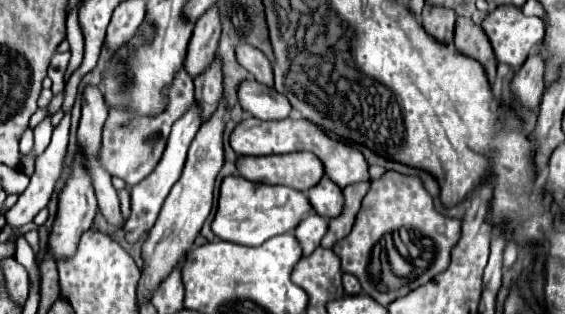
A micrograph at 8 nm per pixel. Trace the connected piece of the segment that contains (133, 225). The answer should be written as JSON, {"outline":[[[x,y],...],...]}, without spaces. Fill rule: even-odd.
{"outline":[[[195,104],[193,108],[189,108],[189,112],[179,118],[175,124],[173,124],[173,130],[171,130],[171,136],[167,140],[167,148],[163,152],[163,158],[161,162],[157,164],[157,168],[143,180],[139,182],[133,190],[131,190],[131,218],[125,222],[123,230],[125,230],[125,240],[129,244],[135,244],[145,232],[149,232],[157,220],[157,214],[171,190],[171,186],[179,180],[181,176],[181,170],[183,170],[183,164],[185,164],[185,158],[187,158],[187,148],[191,144],[191,140],[195,138],[197,130],[201,126],[201,116],[199,116],[199,106]]]}

